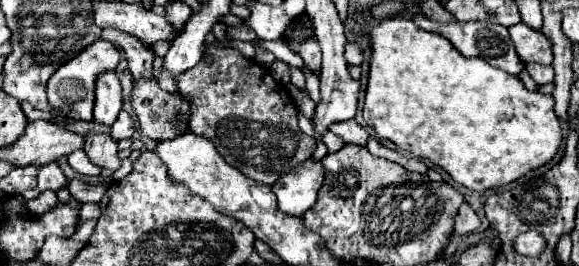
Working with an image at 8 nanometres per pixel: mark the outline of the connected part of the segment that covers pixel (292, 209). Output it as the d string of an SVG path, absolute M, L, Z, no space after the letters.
M304 161L294 167L294 171L286 173L272 185L272 193L278 199L278 209L284 215L302 217L314 205L322 179L324 171L320 163Z

